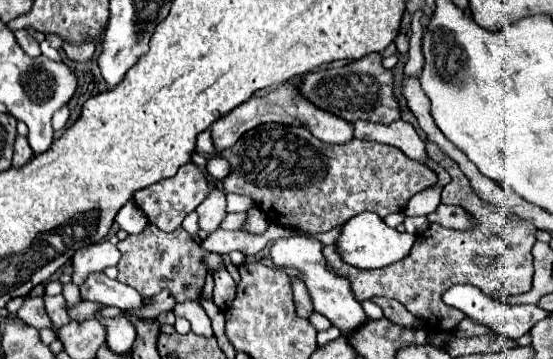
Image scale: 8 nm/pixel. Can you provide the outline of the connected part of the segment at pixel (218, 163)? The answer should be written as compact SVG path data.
M212 156L212 158L208 158L208 162L206 162L206 170L208 170L208 174L210 174L212 178L222 180L222 178L230 172L230 164L228 164L224 158L220 158L220 156Z

